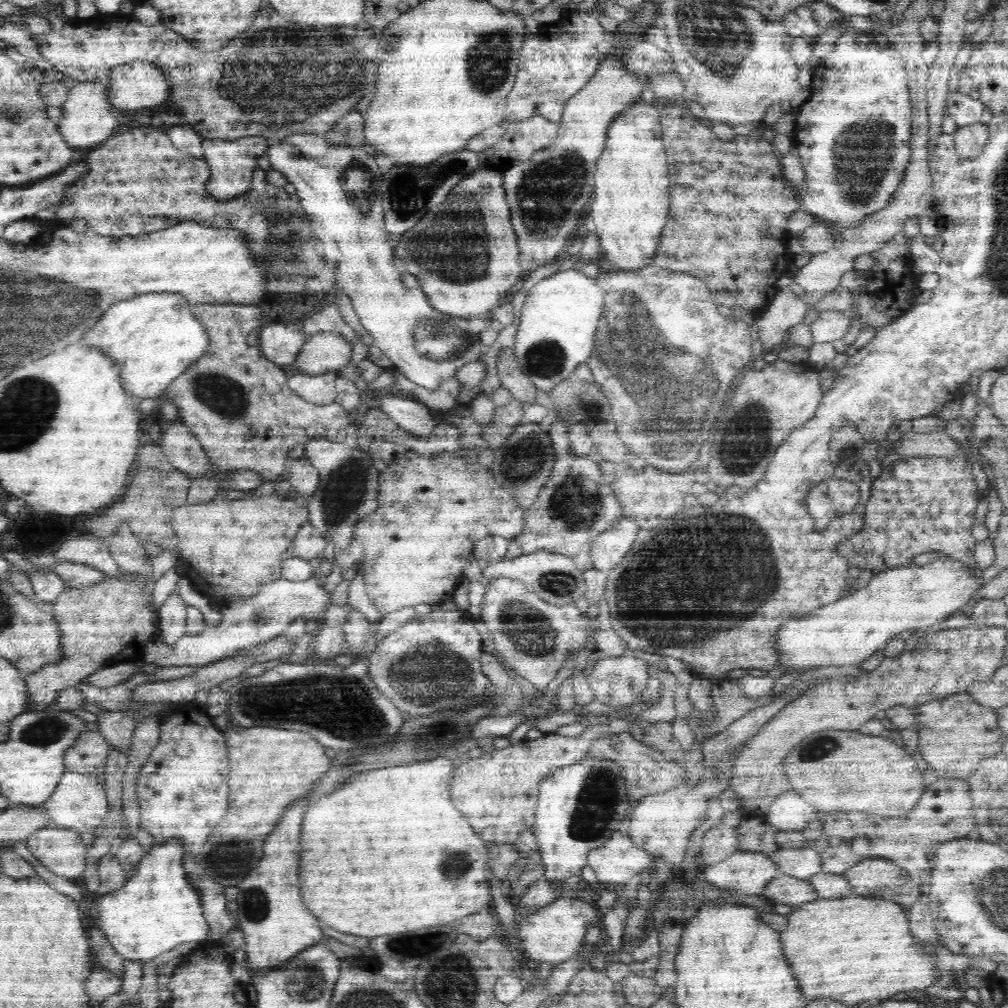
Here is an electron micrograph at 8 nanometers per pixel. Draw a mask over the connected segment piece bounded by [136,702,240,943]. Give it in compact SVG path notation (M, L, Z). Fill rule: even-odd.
M182 702L165 712L164 719L160 722L158 744L150 752L148 760L142 764L136 780L140 829L149 832L155 838L182 838L184 840L186 844L184 868L188 872L186 875L188 875L188 881L200 891L202 913L204 913L204 920L208 921L208 935L205 940L218 943L226 933L235 927L240 927L239 922L234 921L226 909L225 887L217 885L204 876L204 870L194 862L194 856L200 852L202 844L212 834L212 828L224 818L228 810L228 774L230 774L230 762L228 762L228 752L226 752L222 731L216 728L213 719L204 713L199 704Z

